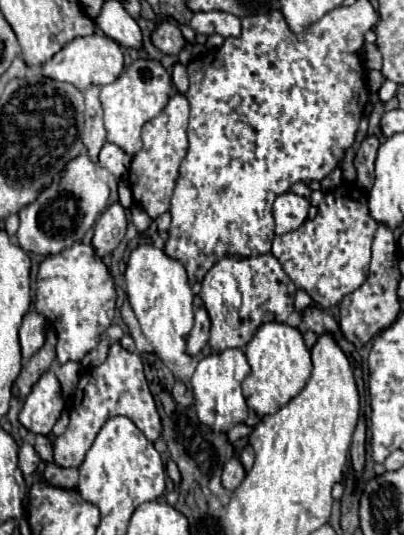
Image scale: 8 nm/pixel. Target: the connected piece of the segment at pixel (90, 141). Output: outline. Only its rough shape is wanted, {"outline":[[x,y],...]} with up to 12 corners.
{"outline":[[100,87],[86,89],[82,141],[96,163],[100,177],[108,171],[100,167],[98,153],[106,141]]}

